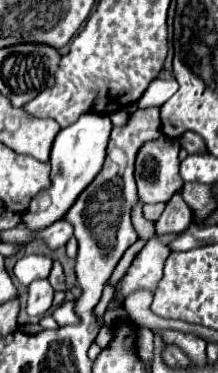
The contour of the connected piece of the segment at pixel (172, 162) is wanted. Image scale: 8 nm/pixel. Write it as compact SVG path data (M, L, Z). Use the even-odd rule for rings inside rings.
M159 136L157 140L145 142L137 152L135 180L139 198L147 204L167 202L179 192L183 182L179 182L177 140Z

